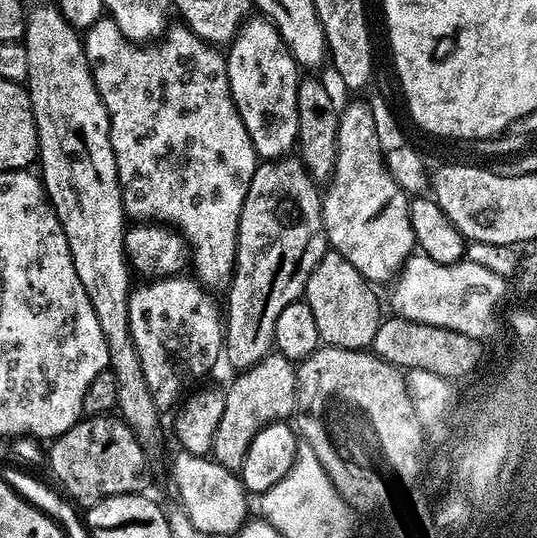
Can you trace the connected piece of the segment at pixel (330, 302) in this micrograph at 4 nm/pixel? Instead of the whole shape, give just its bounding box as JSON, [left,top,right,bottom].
[302,250,382,351]

